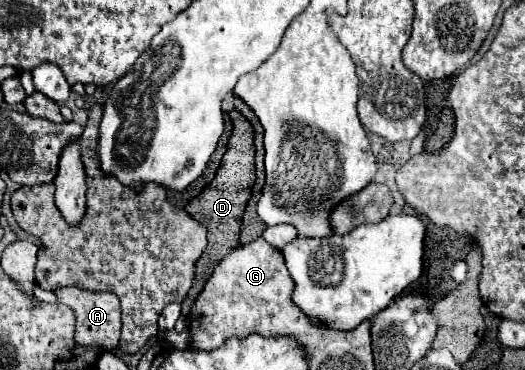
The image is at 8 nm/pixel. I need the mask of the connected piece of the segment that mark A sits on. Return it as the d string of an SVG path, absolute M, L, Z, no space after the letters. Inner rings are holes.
M63 287L55 291L57 301L69 305L75 311L77 317L77 331L75 341L81 345L99 345L103 349L115 349L119 343L121 333L121 307L119 297L113 293L101 293L101 291L85 291L79 287Z

